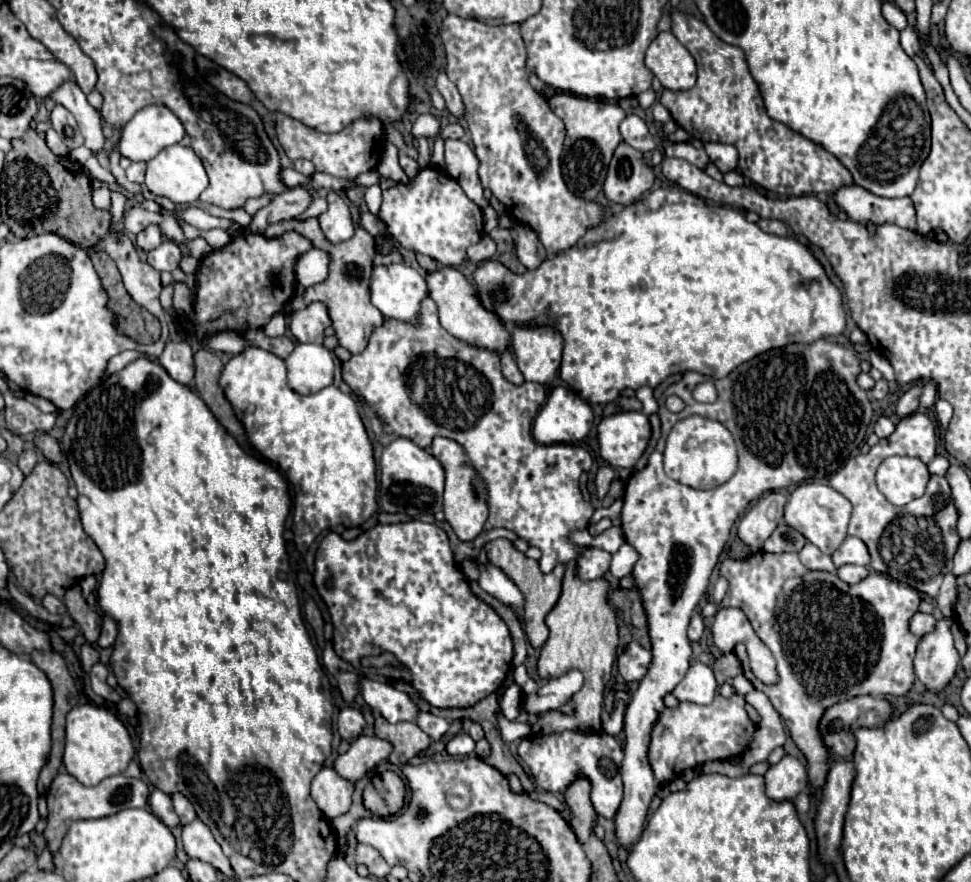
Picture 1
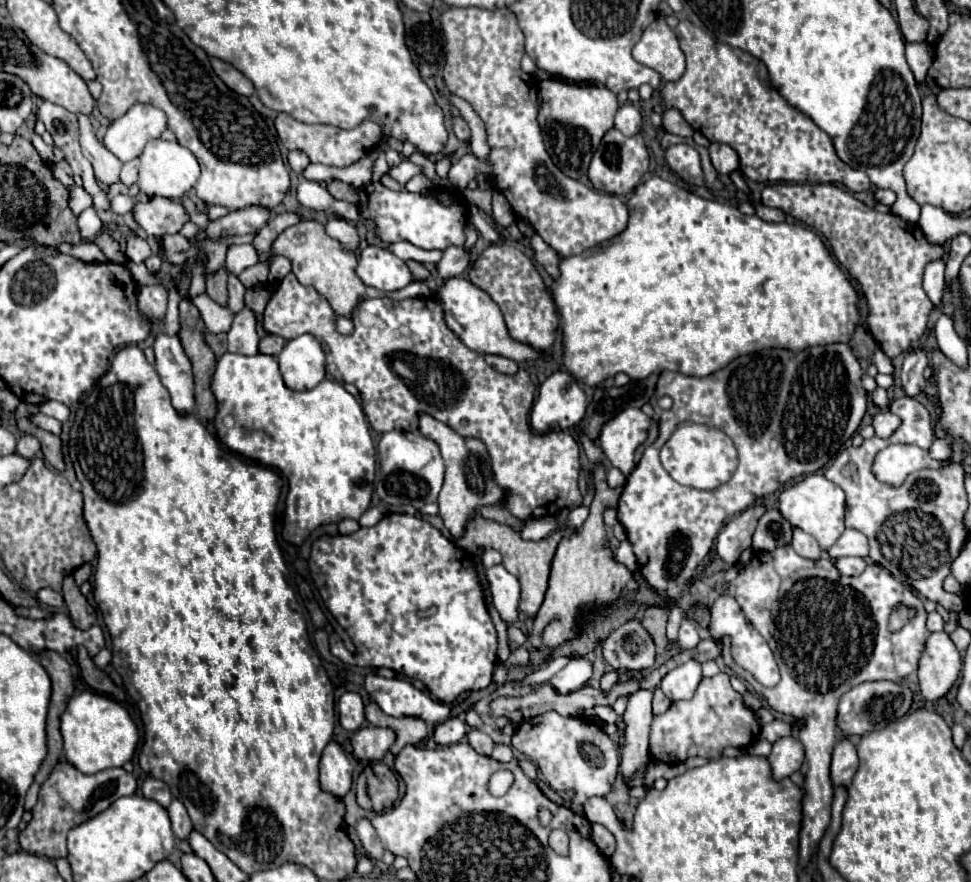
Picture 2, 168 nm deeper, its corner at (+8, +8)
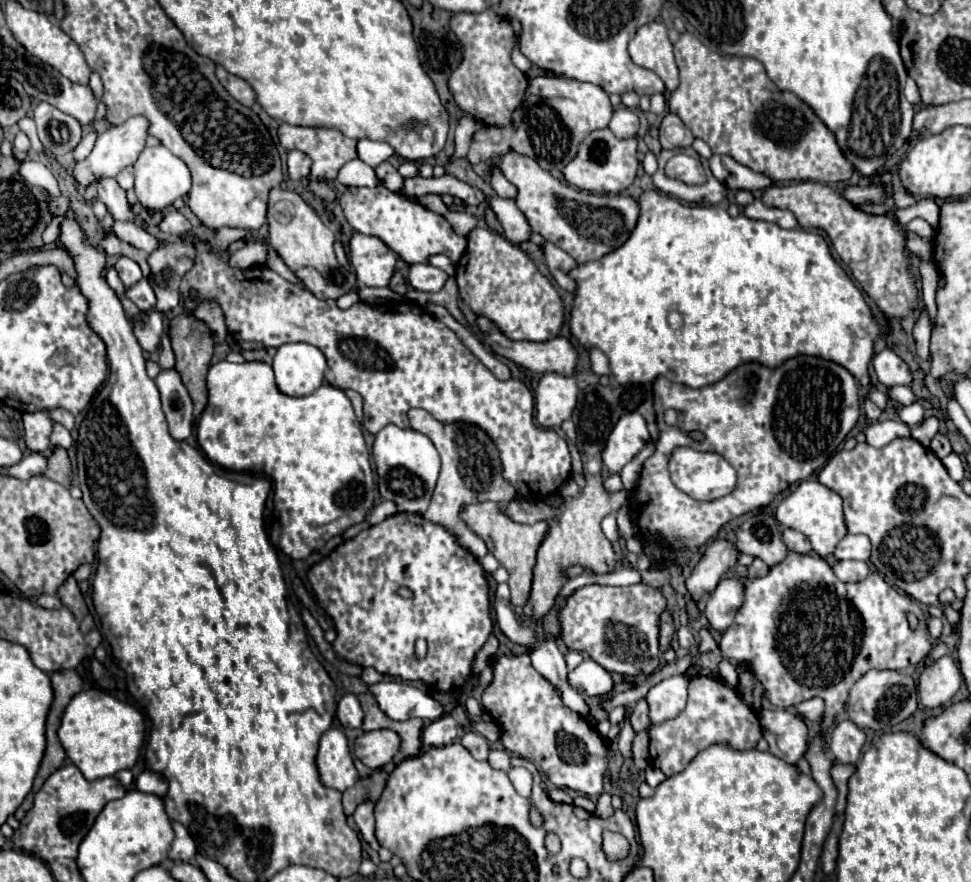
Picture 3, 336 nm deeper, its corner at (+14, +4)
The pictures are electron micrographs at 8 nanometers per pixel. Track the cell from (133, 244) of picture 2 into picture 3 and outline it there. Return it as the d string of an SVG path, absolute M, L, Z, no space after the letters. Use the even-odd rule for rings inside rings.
M122 256L122 258L116 262L114 268L116 268L116 272L118 272L118 276L120 276L120 280L122 280L122 284L124 284L126 288L130 288L130 286L134 286L136 282L142 280L142 270L140 270L140 266L138 266L134 260L126 258L126 256Z

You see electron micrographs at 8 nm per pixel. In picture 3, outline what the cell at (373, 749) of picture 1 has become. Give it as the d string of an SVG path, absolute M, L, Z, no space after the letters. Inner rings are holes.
M372 730L354 744L354 754L372 770L388 764L400 750L400 736L394 730Z

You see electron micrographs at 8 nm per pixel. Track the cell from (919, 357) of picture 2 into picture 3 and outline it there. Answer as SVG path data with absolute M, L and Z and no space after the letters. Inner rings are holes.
M924 310L916 324L914 324L914 342L916 342L916 354L920 360L926 360L928 358L928 344L930 344L930 332L932 332L932 322L930 322L930 316L928 312Z

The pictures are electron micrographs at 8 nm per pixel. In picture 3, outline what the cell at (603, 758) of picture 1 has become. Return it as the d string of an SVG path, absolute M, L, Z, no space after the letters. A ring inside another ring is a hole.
M528 654L494 658L492 674L492 684L482 692L482 704L492 720L500 724L502 746L534 762L558 788L572 788L584 796L600 794L608 768L608 748L594 726L562 704L556 688L532 668Z

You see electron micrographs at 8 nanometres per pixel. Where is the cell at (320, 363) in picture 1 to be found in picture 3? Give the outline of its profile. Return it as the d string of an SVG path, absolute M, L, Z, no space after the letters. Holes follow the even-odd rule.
M284 344L276 352L272 368L282 394L308 396L324 380L326 358L312 344Z

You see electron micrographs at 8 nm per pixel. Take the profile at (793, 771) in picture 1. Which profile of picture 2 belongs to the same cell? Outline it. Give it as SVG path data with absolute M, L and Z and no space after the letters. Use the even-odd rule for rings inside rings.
M794 736L780 738L772 746L768 762L772 766L772 778L774 780L788 778L792 772L800 770L802 762L804 762L804 748Z

